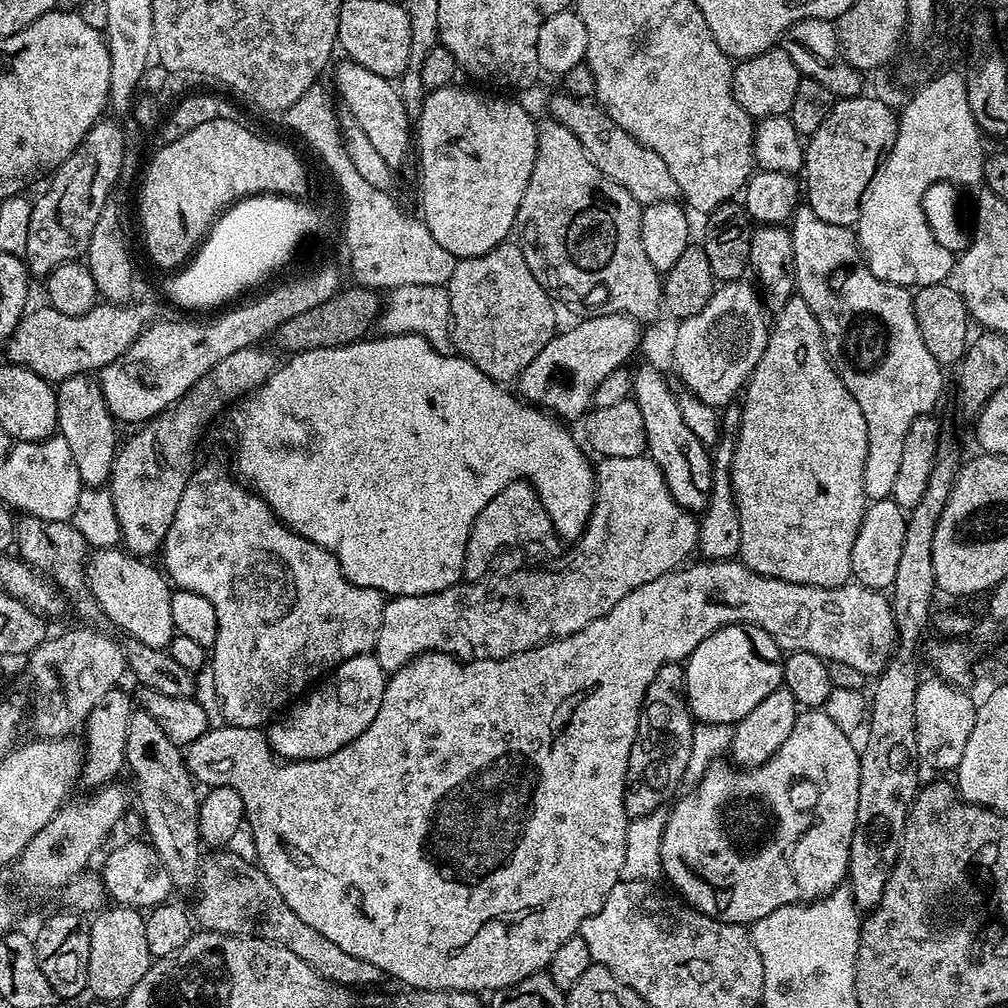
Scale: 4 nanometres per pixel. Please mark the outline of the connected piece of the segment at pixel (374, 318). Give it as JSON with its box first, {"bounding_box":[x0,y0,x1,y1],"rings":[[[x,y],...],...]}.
{"bounding_box":[274,287,382,354],"rings":[[[349,287],[337,292],[326,302],[322,302],[322,306],[314,306],[298,314],[298,318],[290,318],[290,322],[282,322],[282,326],[278,326],[278,330],[274,333],[274,340],[277,340],[275,343],[279,351],[288,352],[284,354],[295,354],[319,348],[337,348],[353,344],[355,340],[365,339],[371,333],[368,331],[377,327],[382,300],[381,297],[376,297],[379,295],[373,289]]]}

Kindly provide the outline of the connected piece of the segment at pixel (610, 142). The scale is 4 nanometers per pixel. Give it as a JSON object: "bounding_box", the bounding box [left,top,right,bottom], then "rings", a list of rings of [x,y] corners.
{"bounding_box":[547,94,680,206],"rings":[[[567,94],[559,95],[549,102],[547,115],[566,126],[566,130],[570,130],[570,134],[574,134],[578,142],[582,142],[590,162],[594,162],[594,166],[598,166],[598,170],[602,170],[606,178],[630,190],[632,197],[641,206],[680,196],[680,187],[674,182],[674,174],[670,174],[666,162],[662,162],[662,158],[654,154],[654,150],[626,134],[626,130],[618,127],[599,104],[591,99],[579,100]]]}

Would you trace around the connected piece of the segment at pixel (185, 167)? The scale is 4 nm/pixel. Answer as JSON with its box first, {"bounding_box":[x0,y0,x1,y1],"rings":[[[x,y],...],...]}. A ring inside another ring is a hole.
{"bounding_box":[140,120,308,270],"rings":[[[215,120],[205,122],[203,126],[197,126],[190,130],[190,134],[182,134],[174,142],[160,146],[156,152],[156,157],[148,164],[148,169],[144,172],[144,185],[140,188],[140,224],[144,227],[144,244],[148,247],[148,256],[160,268],[165,270],[176,270],[181,267],[196,252],[202,241],[208,234],[209,229],[216,223],[217,217],[225,209],[231,207],[236,201],[240,201],[249,196],[286,196],[295,198],[307,197],[308,192],[308,172],[304,169],[304,164],[287,148],[284,144],[279,144],[276,140],[263,140],[260,136],[255,136],[248,128],[243,128],[240,120]]]}

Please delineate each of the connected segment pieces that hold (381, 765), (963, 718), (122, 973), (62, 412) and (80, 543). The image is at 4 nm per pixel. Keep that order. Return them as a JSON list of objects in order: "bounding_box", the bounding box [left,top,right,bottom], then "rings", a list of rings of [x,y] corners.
[{"bounding_box":[184,558,897,994],"rings":[[[736,558],[704,560],[699,563],[677,567],[654,578],[654,582],[646,582],[646,586],[638,586],[638,590],[630,590],[630,594],[626,594],[626,598],[622,598],[614,610],[574,634],[548,640],[536,648],[501,660],[461,662],[445,652],[424,652],[414,657],[409,664],[387,677],[382,706],[378,706],[374,722],[370,722],[370,726],[366,726],[366,730],[362,730],[354,742],[334,750],[334,754],[326,758],[285,759],[281,762],[274,758],[267,735],[261,729],[212,726],[186,748],[184,761],[188,773],[197,785],[232,787],[241,796],[247,827],[252,827],[252,844],[256,847],[255,863],[266,874],[266,878],[274,882],[278,894],[286,898],[286,906],[290,906],[290,910],[294,910],[302,922],[314,926],[318,934],[323,934],[330,938],[330,942],[346,950],[346,954],[354,954],[354,958],[371,962],[378,966],[385,977],[393,976],[408,988],[491,994],[500,988],[514,986],[514,982],[522,982],[522,978],[547,969],[558,946],[562,946],[566,938],[577,935],[582,922],[586,922],[590,914],[598,914],[598,910],[602,910],[606,894],[614,890],[624,875],[630,819],[624,805],[624,786],[628,783],[630,750],[634,746],[640,712],[644,709],[650,681],[654,679],[654,674],[658,674],[658,670],[662,670],[662,666],[687,661],[688,655],[710,633],[731,624],[753,624],[766,630],[766,634],[770,634],[785,653],[809,652],[826,662],[847,662],[866,678],[879,677],[897,647],[896,618],[892,613],[891,599],[883,591],[855,582],[837,588],[786,582],[758,574]]]},{"bounding_box":[914,678,977,773],"rings":[[[931,678],[921,679],[916,685],[914,698],[914,726],[918,738],[918,754],[921,765],[937,768],[937,773],[951,773],[962,762],[962,753],[966,751],[966,742],[970,739],[970,730],[974,730],[977,701],[967,696],[963,687],[949,684],[947,680]]]},{"bounding_box":[88,906,154,1001],"rings":[[[108,906],[97,911],[90,923],[90,970],[88,992],[100,1000],[123,1001],[138,986],[142,974],[152,965],[154,957],[146,942],[145,913],[135,908]]]},{"bounding_box":[55,375,118,489],"rings":[[[91,375],[71,376],[55,385],[57,398],[57,429],[66,438],[70,454],[78,466],[81,485],[103,489],[111,481],[112,467],[116,461],[118,439],[117,421],[104,401],[104,389]]]},{"bounding_box":[16,515,96,616],"rings":[[[23,515],[17,519],[16,550],[19,557],[32,568],[50,575],[52,580],[71,601],[76,602],[79,612],[90,616],[96,612],[87,583],[87,561],[90,545],[71,521],[44,520]]]}]

